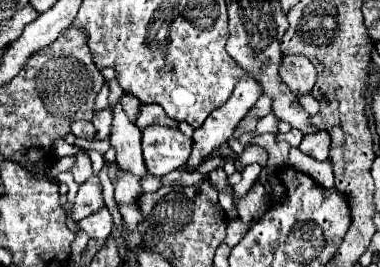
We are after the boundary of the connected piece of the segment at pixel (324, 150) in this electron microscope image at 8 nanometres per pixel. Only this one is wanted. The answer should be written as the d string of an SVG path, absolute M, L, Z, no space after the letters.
M317 131L311 135L305 135L299 149L317 161L325 161L329 157L329 147L331 147L331 137L325 131Z

